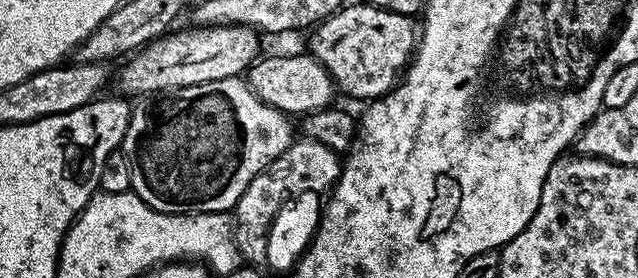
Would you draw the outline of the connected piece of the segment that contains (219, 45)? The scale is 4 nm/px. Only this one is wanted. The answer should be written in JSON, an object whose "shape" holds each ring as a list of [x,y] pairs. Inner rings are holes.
{"shape":[[[230,25],[187,30],[173,30],[135,52],[120,71],[119,94],[124,97],[144,97],[147,91],[175,93],[182,87],[202,85],[206,81],[235,79],[243,76],[261,54],[261,36],[251,27]]]}

